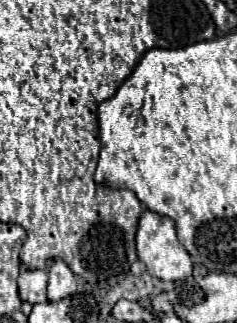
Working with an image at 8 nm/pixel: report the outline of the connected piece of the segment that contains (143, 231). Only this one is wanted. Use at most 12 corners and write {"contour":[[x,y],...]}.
{"contour":[[143,211],[137,257],[161,281],[191,275],[175,221]]}

